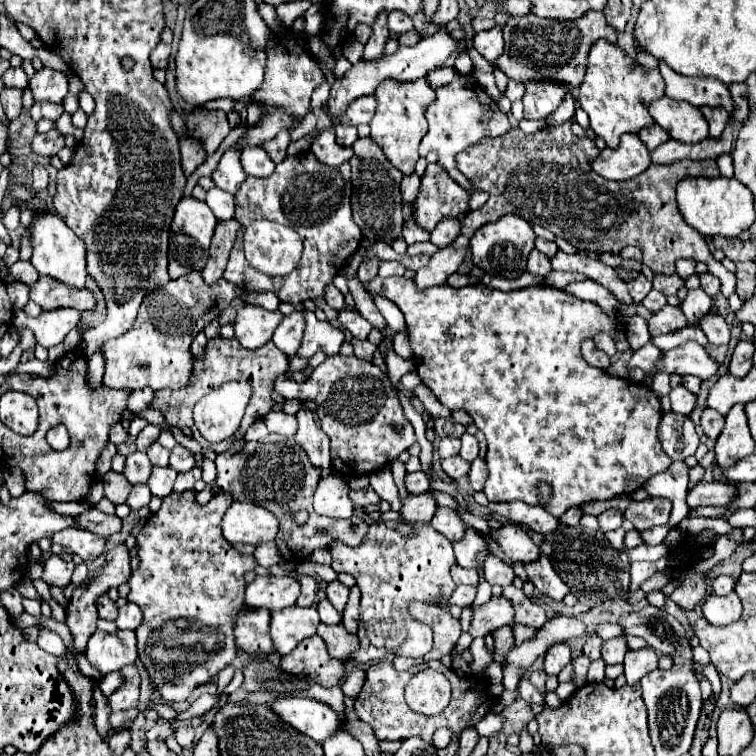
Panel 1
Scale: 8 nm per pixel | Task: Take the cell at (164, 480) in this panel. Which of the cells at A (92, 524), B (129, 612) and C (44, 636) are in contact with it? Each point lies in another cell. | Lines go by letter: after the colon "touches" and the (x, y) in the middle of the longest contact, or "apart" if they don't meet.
A: apart
B: apart
C: apart

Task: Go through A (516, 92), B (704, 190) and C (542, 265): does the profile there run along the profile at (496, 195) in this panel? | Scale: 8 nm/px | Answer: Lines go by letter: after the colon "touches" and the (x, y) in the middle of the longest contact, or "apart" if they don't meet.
A: apart
B: touches (678, 205)
C: apart

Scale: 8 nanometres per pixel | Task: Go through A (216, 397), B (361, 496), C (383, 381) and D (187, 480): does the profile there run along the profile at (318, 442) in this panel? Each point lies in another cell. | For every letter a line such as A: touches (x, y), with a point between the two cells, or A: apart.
A: apart
B: apart
C: touches (329, 448)
D: apart

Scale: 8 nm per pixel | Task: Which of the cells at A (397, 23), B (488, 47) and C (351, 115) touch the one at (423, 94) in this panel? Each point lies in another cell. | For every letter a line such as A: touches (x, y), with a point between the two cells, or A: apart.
A: apart
B: apart
C: touches (375, 108)

